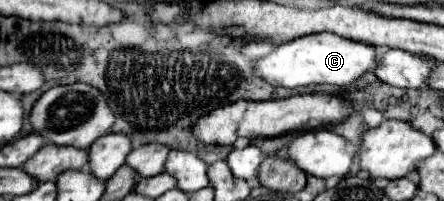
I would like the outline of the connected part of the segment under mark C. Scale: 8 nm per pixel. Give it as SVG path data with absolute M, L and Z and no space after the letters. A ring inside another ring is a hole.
M308 34L284 42L274 48L272 54L260 58L256 62L256 72L260 78L270 82L272 86L296 88L310 84L332 84L332 86L350 86L366 72L374 72L378 68L378 48L348 40L336 34Z

